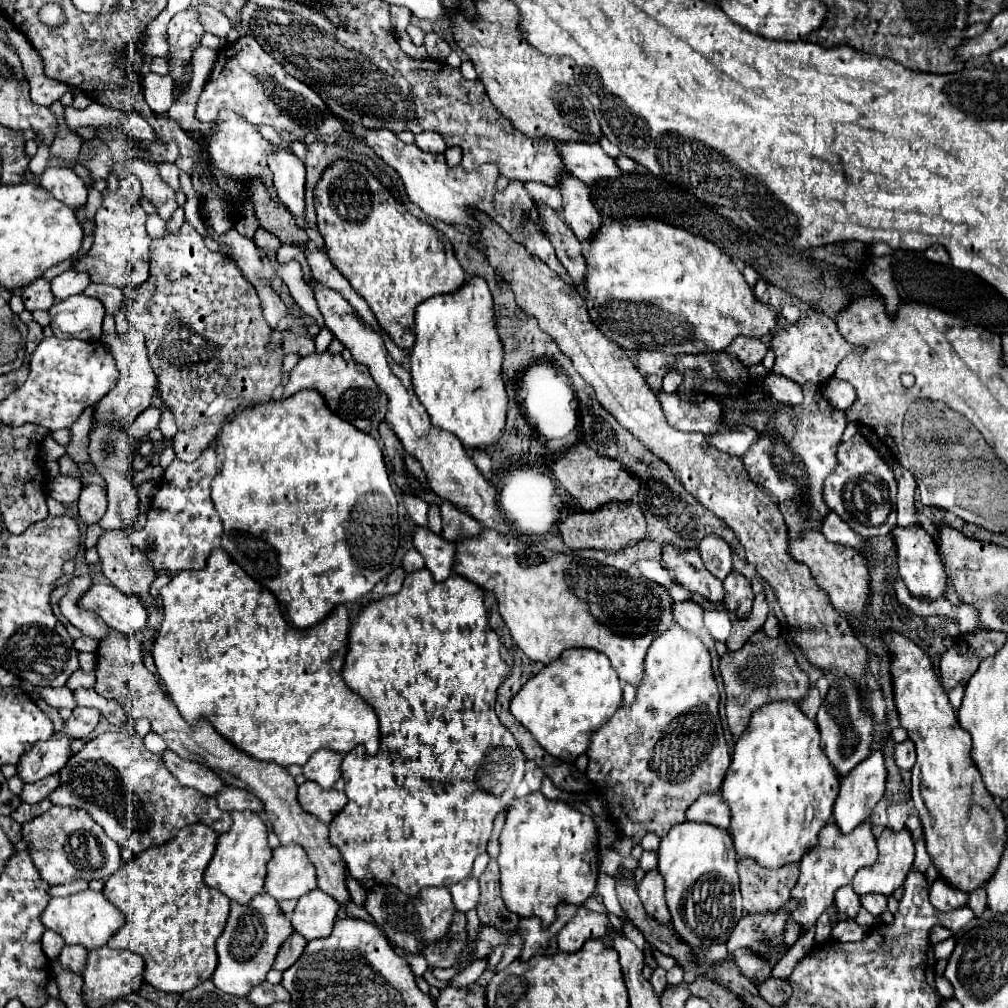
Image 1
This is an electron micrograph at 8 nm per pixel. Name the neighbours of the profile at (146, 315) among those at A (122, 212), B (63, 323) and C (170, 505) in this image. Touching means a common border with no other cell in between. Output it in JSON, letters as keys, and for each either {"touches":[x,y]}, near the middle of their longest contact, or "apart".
{"A":{"touches":[149,269]},"B":"apart","C":{"touches":[196,458]}}

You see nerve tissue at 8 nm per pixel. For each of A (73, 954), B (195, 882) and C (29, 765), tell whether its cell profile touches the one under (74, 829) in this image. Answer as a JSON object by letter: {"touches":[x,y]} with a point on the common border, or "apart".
{"A":"apart","B":{"touches":[114,872]},"C":"apart"}

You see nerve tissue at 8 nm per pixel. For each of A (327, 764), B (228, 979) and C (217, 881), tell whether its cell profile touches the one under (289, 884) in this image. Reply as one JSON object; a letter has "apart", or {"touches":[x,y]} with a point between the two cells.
{"A":"apart","B":{"touches":[272,896]},"C":{"touches":[266,870]}}

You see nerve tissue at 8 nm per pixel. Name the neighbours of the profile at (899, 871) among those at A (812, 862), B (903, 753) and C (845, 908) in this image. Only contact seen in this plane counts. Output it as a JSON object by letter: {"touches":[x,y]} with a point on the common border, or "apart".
{"A":{"touches":[867,865]},"B":"apart","C":{"touches":[853,890]}}

